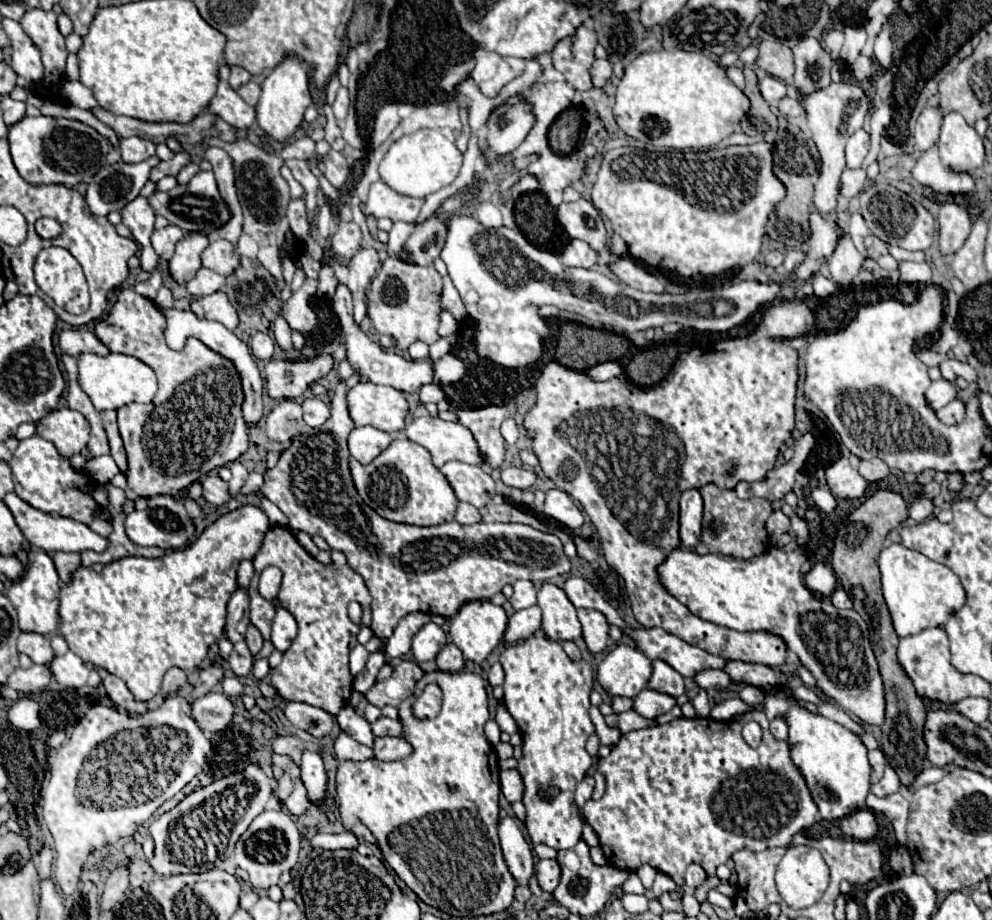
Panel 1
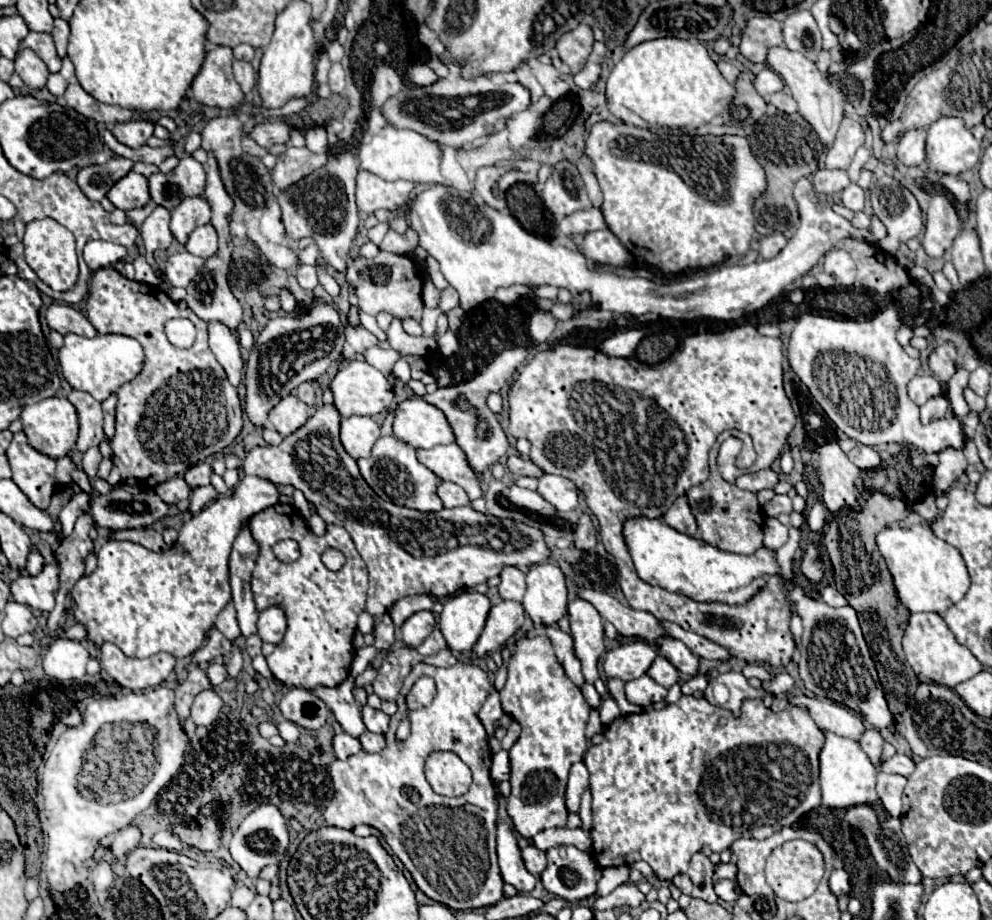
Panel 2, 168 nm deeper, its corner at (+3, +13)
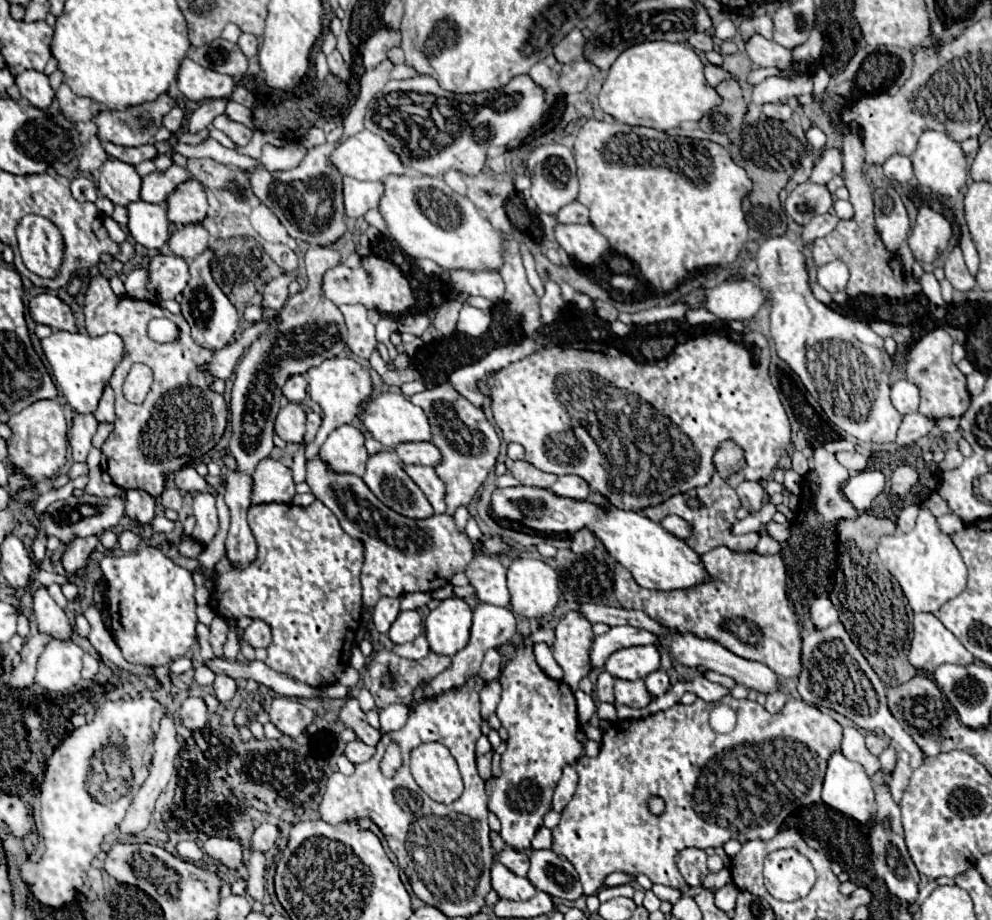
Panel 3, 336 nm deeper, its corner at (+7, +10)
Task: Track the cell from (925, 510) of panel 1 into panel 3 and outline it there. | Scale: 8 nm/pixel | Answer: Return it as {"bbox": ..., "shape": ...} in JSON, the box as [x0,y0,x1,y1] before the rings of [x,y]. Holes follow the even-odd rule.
{"bbox":[938,513,966,535],"shape":[[[946,513],[944,517],[938,517],[938,525],[948,535],[958,533],[958,531],[962,531],[966,527],[966,523],[962,523],[962,519],[958,519],[958,515],[954,515],[954,513]]]}

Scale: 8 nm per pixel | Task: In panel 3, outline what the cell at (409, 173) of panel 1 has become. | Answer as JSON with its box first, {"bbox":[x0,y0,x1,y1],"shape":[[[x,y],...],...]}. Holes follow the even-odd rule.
{"bbox":[330,131,406,181],"shape":[[[360,131],[346,137],[330,153],[330,165],[342,175],[362,181],[382,181],[386,175],[406,173],[400,157],[386,145],[386,141],[370,131]]]}

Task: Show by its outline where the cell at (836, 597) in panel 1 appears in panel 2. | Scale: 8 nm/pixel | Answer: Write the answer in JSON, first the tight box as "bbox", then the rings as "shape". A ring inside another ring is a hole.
{"bbox":[820,586,848,606],"shape":[[[826,586],[820,596],[822,596],[822,600],[824,600],[826,604],[830,604],[830,606],[844,606],[844,604],[848,604],[846,598],[844,598],[834,586]]]}

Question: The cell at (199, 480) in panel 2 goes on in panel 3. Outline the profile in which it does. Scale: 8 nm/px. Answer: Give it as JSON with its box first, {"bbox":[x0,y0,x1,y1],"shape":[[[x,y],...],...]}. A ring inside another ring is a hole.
{"bbox":[174,467,210,491],"shape":[[[182,467],[180,471],[176,471],[174,483],[182,491],[210,491],[208,483],[196,473],[194,467]]]}

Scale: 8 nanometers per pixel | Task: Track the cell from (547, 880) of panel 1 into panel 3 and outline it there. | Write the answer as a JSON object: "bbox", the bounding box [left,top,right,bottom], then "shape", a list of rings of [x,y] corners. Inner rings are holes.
{"bbox":[498,847,530,877],"shape":[[[510,847],[498,851],[498,861],[510,869],[514,875],[520,875],[520,877],[526,877],[528,873],[528,867],[530,867],[530,861],[528,861],[528,855],[522,853],[522,851],[514,851]]]}

